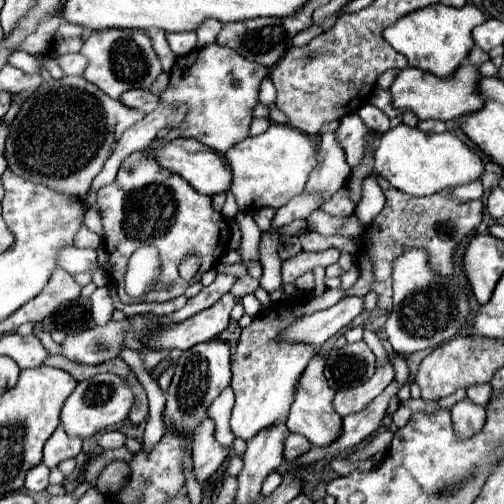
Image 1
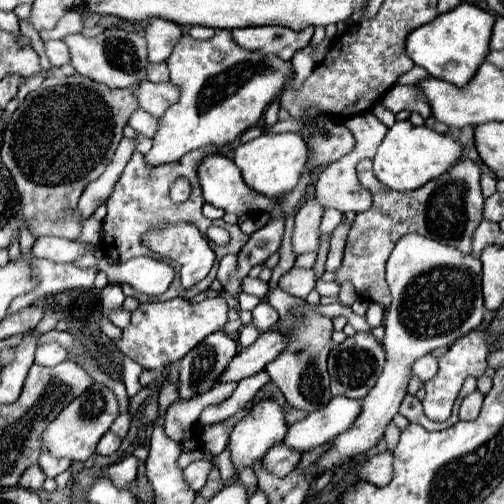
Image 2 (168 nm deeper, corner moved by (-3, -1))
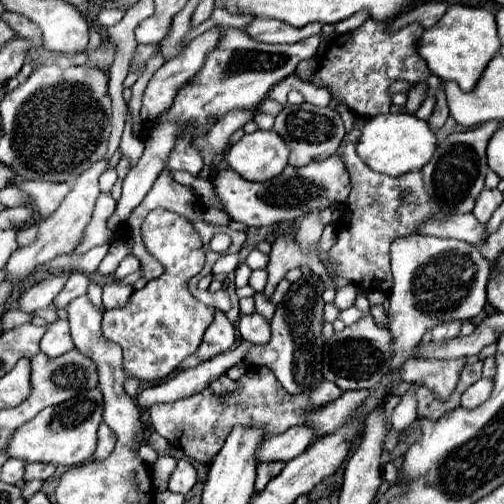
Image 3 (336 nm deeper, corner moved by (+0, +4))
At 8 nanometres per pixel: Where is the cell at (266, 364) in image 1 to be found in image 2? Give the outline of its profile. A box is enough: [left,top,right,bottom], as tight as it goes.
[227,400,287,484]

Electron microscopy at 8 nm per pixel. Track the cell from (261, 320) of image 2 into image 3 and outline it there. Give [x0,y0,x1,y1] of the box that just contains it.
[238,313,270,345]

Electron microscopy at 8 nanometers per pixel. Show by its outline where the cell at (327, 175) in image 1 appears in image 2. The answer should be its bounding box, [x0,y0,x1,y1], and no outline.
[291,198,323,254]

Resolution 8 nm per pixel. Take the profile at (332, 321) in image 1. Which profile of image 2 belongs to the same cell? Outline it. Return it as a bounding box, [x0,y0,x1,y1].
[219,330,285,382]

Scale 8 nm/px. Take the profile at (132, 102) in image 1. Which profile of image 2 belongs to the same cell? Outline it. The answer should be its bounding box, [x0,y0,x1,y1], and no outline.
[137,80,179,118]

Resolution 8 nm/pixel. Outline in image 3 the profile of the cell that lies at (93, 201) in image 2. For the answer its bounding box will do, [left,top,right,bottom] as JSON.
[6,159,110,281]

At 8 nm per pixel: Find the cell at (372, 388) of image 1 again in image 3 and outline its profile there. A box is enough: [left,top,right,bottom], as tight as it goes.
[258,425,316,463]

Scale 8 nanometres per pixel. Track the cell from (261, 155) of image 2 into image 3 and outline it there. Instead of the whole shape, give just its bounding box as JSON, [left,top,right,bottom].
[228,129,288,181]

